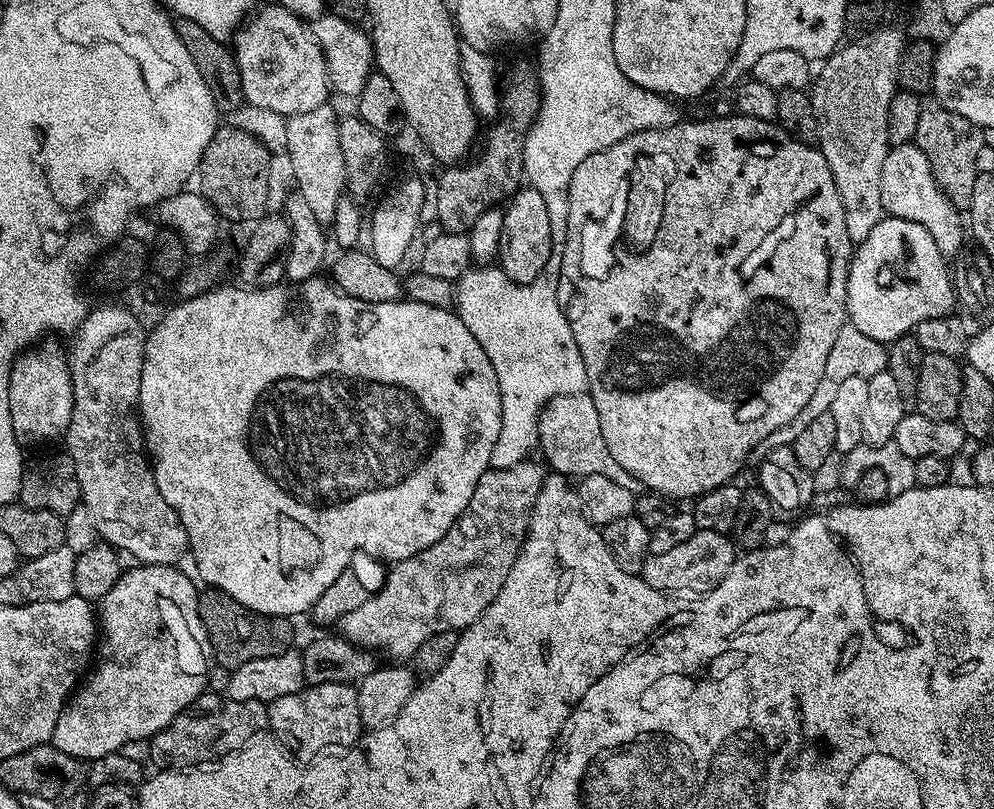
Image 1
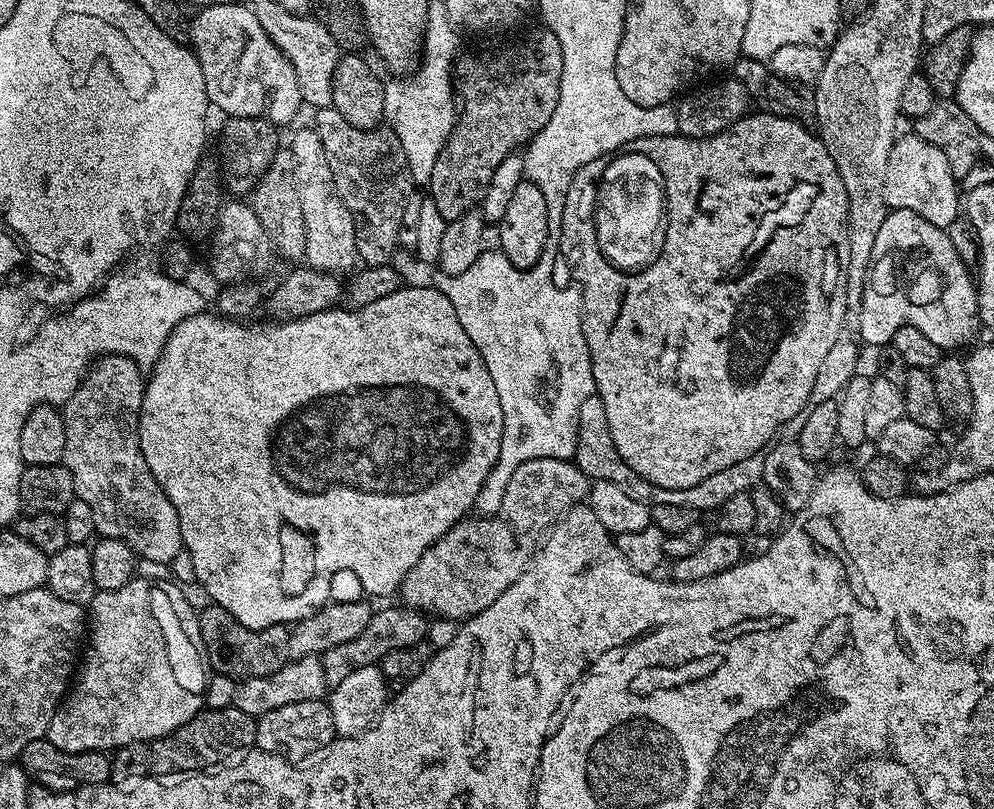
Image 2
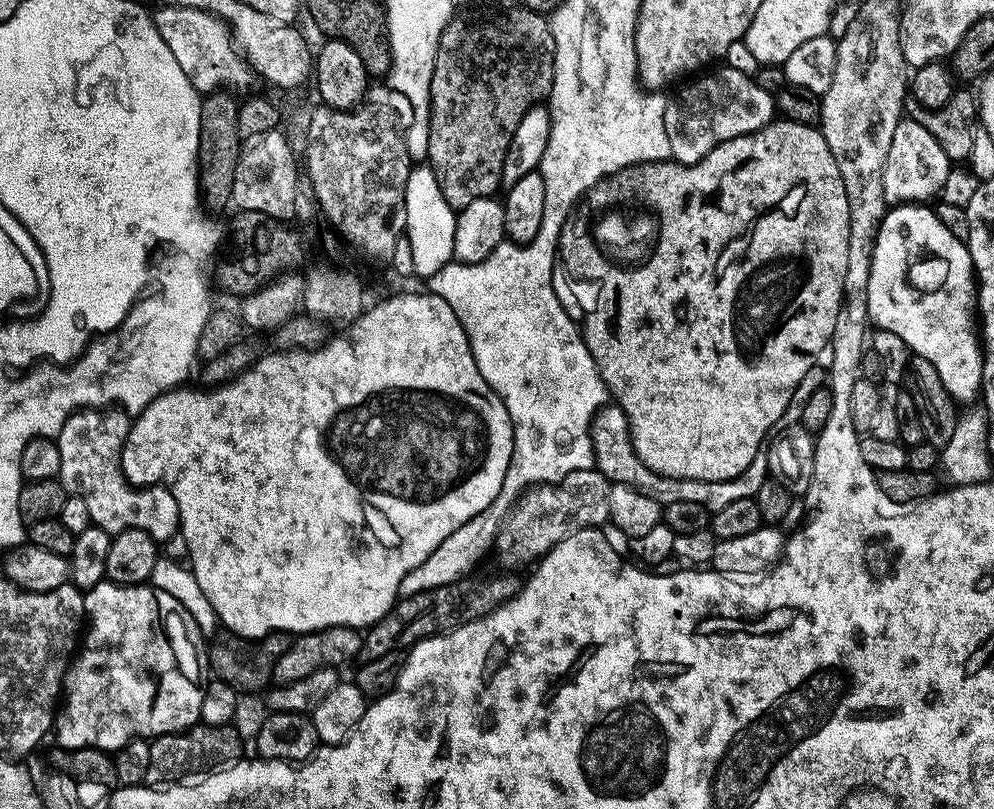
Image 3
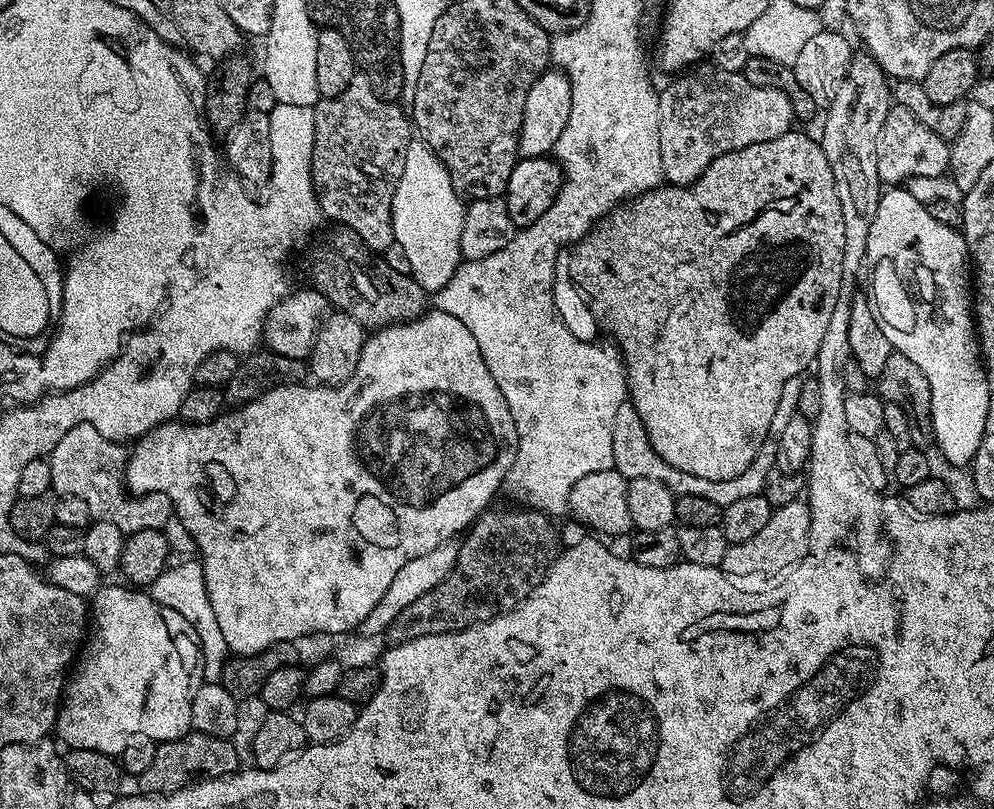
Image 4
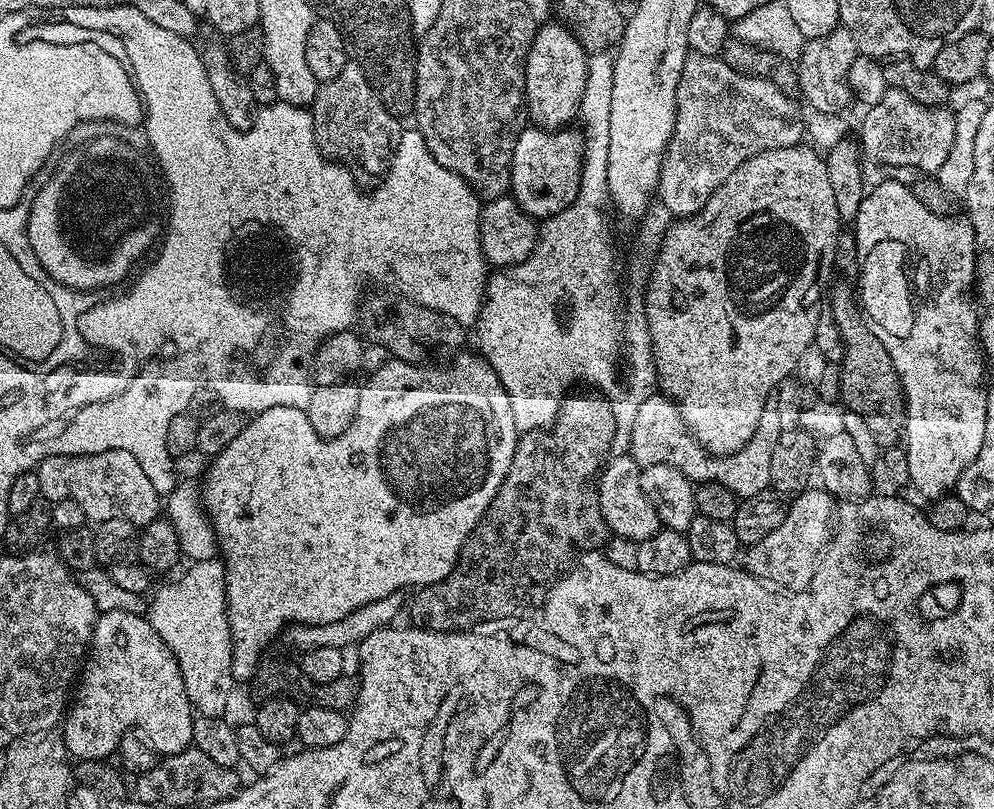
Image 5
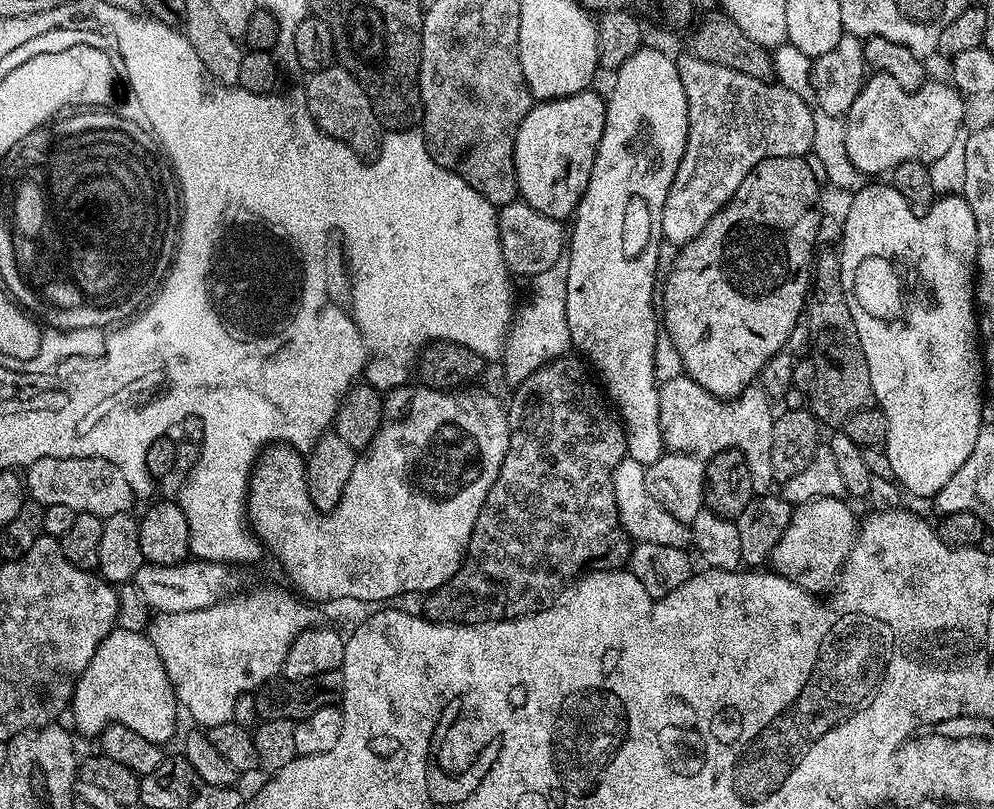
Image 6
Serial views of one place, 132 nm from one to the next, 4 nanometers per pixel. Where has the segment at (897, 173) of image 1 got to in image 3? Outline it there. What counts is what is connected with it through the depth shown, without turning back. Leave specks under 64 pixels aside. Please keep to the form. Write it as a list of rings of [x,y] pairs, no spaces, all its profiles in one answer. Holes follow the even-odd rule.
[[[901,118],[898,126],[894,126],[894,138],[890,138],[890,154],[886,154],[886,166],[882,170],[884,201],[889,206],[935,201],[941,195],[949,169],[946,150],[934,142],[934,134],[930,134],[930,130],[918,122]]]

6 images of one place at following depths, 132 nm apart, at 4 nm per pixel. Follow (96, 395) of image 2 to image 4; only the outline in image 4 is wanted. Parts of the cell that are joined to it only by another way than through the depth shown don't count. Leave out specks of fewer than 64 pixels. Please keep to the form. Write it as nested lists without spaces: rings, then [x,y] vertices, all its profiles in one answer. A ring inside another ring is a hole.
[[[76,424],[64,436],[51,445],[52,456],[47,457],[50,466],[50,478],[52,479],[52,492],[56,496],[73,496],[82,498],[86,506],[90,506],[90,514],[93,520],[109,520],[114,522],[126,534],[137,532],[138,530],[150,530],[158,528],[163,530],[168,520],[173,519],[172,503],[166,494],[161,492],[151,492],[149,496],[133,496],[129,493],[124,482],[124,465],[126,463],[125,449],[120,449],[121,445],[115,440],[108,440],[94,426],[89,424]]]

